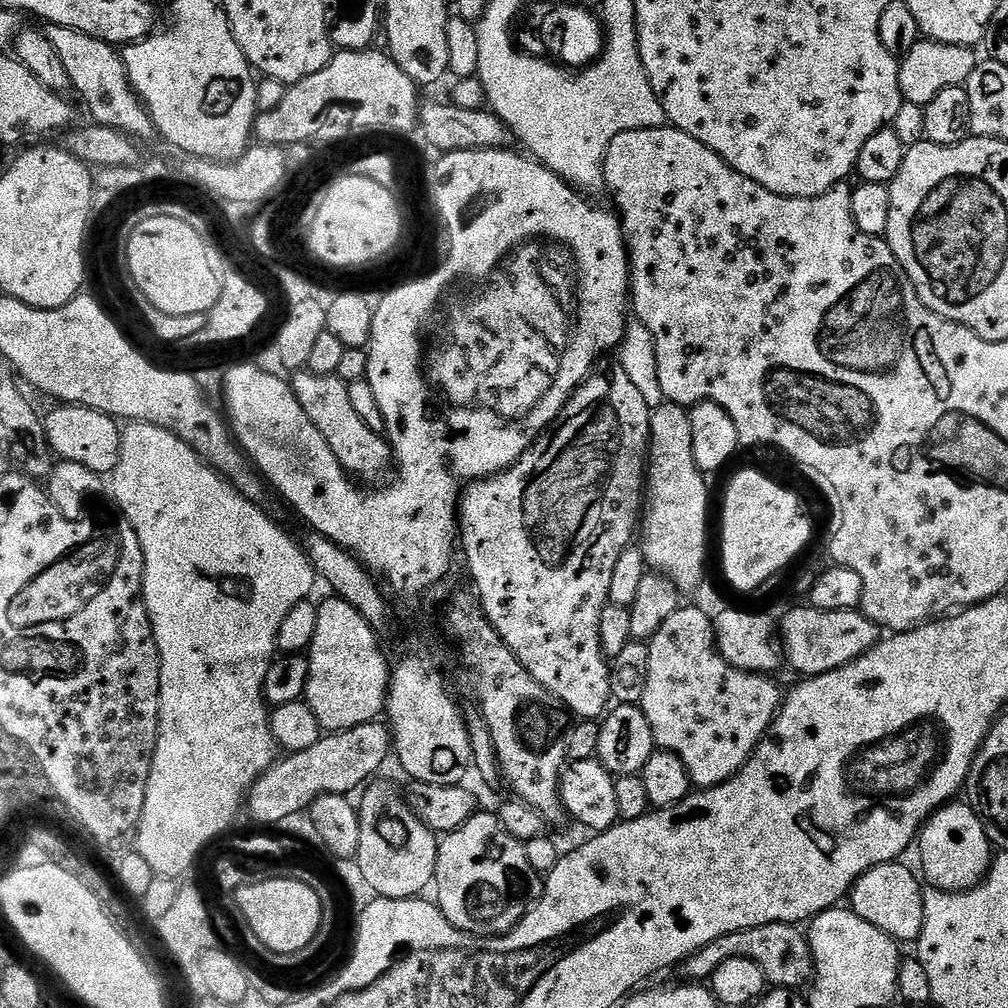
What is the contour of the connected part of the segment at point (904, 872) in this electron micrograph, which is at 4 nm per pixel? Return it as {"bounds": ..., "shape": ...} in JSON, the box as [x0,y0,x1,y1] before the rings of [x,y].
{"bounds":[850,862,926,942],"shape":[[[904,862],[883,864],[866,870],[866,874],[859,876],[852,884],[850,893],[852,912],[858,914],[858,918],[866,918],[866,922],[870,922],[870,926],[878,926],[878,930],[882,930],[897,942],[919,940],[924,921],[926,888],[921,877],[915,871],[913,872],[904,865]]]}

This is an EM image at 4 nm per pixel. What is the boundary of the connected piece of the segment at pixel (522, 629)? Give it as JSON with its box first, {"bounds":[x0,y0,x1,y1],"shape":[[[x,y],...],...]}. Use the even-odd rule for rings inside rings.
{"bounds":[458,366,652,721],"shape":[[[612,366],[605,372],[600,371],[593,371],[592,375],[573,392],[550,434],[539,436],[524,451],[522,458],[518,458],[518,462],[514,462],[504,471],[489,476],[486,480],[473,480],[465,487],[458,500],[458,544],[462,549],[462,556],[468,559],[468,572],[472,575],[477,590],[480,591],[478,593],[480,607],[488,616],[494,630],[498,630],[502,642],[510,646],[510,650],[516,655],[520,665],[538,683],[546,686],[550,694],[557,696],[573,717],[594,721],[599,721],[605,715],[610,704],[610,674],[608,673],[610,664],[600,645],[598,626],[602,618],[602,610],[610,602],[608,595],[614,565],[618,562],[622,550],[626,550],[633,543],[638,532],[638,525],[642,520],[642,505],[646,499],[646,461],[652,434],[650,430],[652,409],[648,407],[646,398],[642,398],[640,391],[634,387],[634,382],[630,382],[626,370]]]}

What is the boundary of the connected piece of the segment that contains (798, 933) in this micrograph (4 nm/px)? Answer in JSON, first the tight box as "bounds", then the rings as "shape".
{"bounds":[683,924,814,989],"shape":[[[767,924],[738,930],[734,934],[722,934],[722,938],[714,938],[714,942],[710,942],[684,961],[683,979],[688,982],[711,981],[718,966],[722,966],[722,962],[730,962],[730,958],[746,958],[754,962],[762,970],[765,981],[778,988],[803,989],[803,984],[805,987],[814,975],[812,951],[808,945],[807,935],[794,924]]]}

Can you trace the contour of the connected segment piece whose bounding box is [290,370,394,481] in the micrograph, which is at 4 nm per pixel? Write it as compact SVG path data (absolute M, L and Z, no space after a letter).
M301 370L291 377L290 383L294 398L298 398L298 406L302 406L302 410L306 410L306 418L318 426L318 434L326 438L326 446L334 450L334 458L338 458L349 476L361 481L372 480L393 467L392 445L381 433L370 430L370 426L358 418L354 405L350 403L348 382L340 380L337 375L323 376Z

